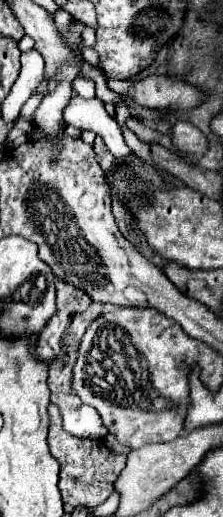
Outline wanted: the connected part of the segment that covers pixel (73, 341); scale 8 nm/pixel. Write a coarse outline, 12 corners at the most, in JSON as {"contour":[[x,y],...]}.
{"contour":[[101,303],[73,317],[63,351],[49,363],[51,403],[75,437],[105,439],[99,413],[71,389],[71,369]]}

